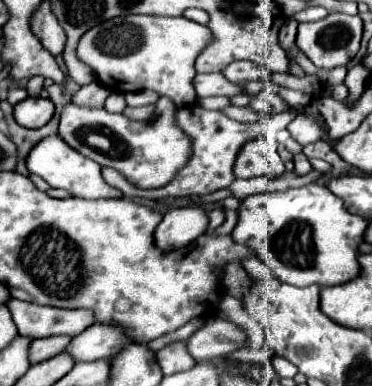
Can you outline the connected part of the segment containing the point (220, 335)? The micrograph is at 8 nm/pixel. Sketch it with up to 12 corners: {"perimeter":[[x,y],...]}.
{"perimeter":[[211,317],[189,337],[195,361],[243,349],[247,333]]}

